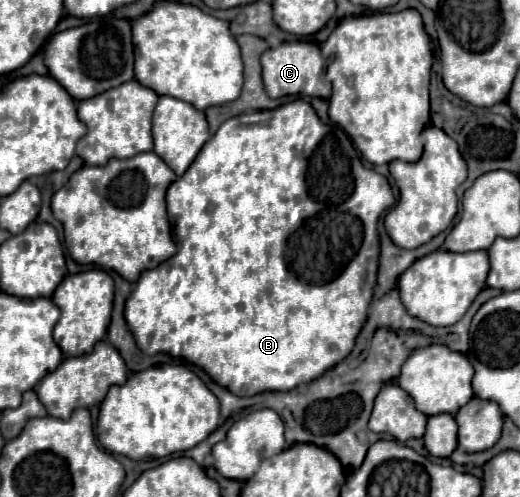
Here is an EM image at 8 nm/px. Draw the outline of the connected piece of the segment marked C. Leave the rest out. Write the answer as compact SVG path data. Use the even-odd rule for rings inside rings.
M308 41L282 43L262 53L262 79L266 85L266 93L274 99L284 95L312 95L328 99L332 91L332 83L326 77L326 59L322 57L320 47Z

